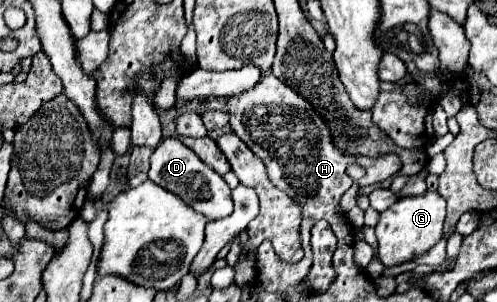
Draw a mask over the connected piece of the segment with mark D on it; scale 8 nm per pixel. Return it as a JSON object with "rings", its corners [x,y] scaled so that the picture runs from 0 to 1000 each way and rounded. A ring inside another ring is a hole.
{"rings":[[[326,460],[326,474],[314,487],[314,500],[302,520],[302,566],[298,586],[330,619],[334,632],[358,646],[366,666],[374,666],[374,679],[382,679],[390,699],[414,712],[414,732],[431,732],[431,725],[447,725],[459,719],[467,705],[467,652],[463,652],[463,619],[455,613],[455,599],[431,573],[423,553],[414,553],[394,507],[386,507],[374,480],[366,480],[358,460]]]}

